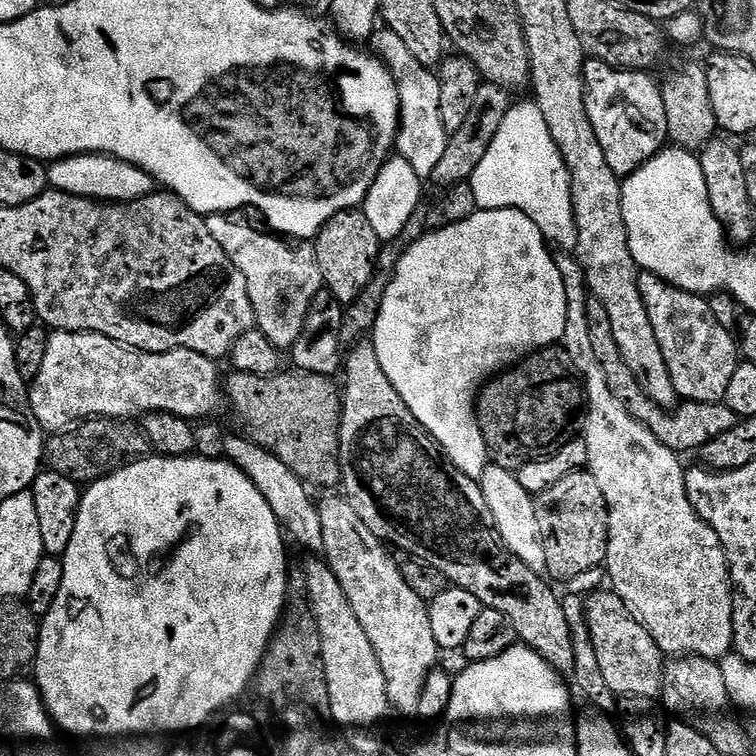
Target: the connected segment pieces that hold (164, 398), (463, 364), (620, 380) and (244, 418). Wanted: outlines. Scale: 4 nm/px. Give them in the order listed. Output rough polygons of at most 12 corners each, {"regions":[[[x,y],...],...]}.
{"regions":[[[53,331],[30,382],[49,433],[222,404],[217,361]],[[526,214],[402,258],[370,333],[451,464],[490,463],[481,388],[566,330]],[[589,299],[590,343],[606,382],[660,444],[677,454],[726,434],[723,402],[659,408],[620,360],[606,306]],[[233,371],[226,400],[256,444],[324,490],[341,483],[342,388]]]}

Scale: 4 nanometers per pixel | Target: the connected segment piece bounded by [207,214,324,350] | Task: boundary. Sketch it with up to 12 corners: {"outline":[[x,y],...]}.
{"outline":[[209,215],[256,327],[291,350],[324,288],[315,243]]}

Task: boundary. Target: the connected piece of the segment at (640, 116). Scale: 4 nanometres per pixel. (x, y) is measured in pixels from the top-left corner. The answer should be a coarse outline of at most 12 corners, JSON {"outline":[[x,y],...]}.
{"outline":[[584,61],[584,101],[610,170],[627,178],[669,143],[647,71]]}

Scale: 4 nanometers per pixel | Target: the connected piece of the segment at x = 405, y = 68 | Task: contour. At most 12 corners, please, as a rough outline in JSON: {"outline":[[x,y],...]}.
{"outline":[[376,29],[371,51],[399,92],[397,153],[431,179],[448,145],[441,82],[398,34]]}

